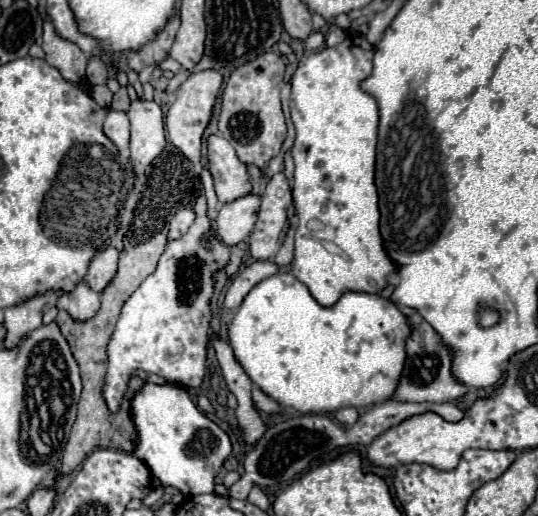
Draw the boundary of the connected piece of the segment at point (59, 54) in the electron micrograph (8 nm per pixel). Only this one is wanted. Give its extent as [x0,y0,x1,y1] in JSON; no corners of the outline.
[42,19,86,81]

